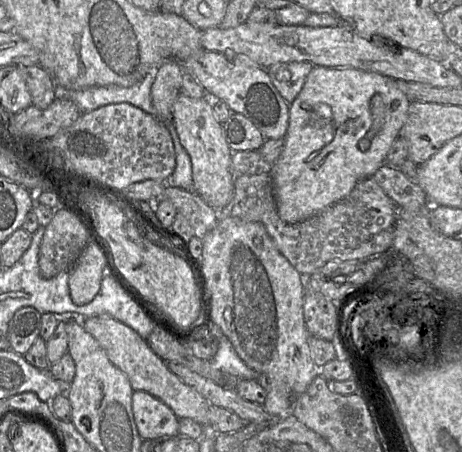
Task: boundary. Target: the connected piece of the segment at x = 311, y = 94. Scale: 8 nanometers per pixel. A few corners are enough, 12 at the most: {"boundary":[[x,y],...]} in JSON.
{"boundary":[[313,65],[270,170],[299,223],[372,177],[411,103],[396,79]]}

